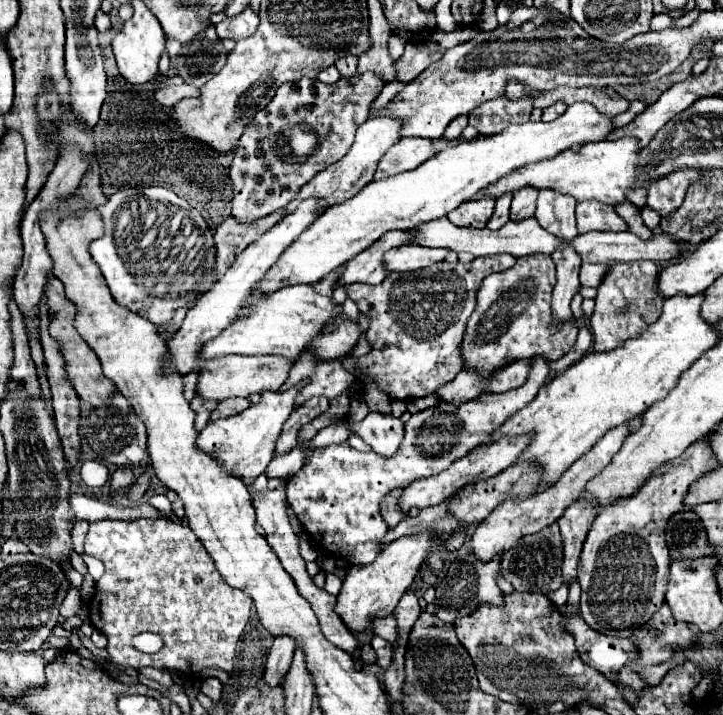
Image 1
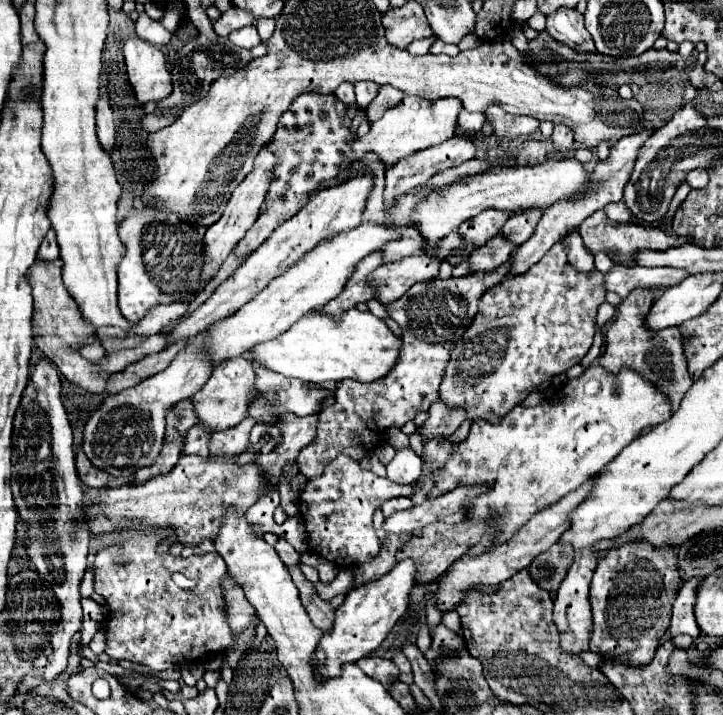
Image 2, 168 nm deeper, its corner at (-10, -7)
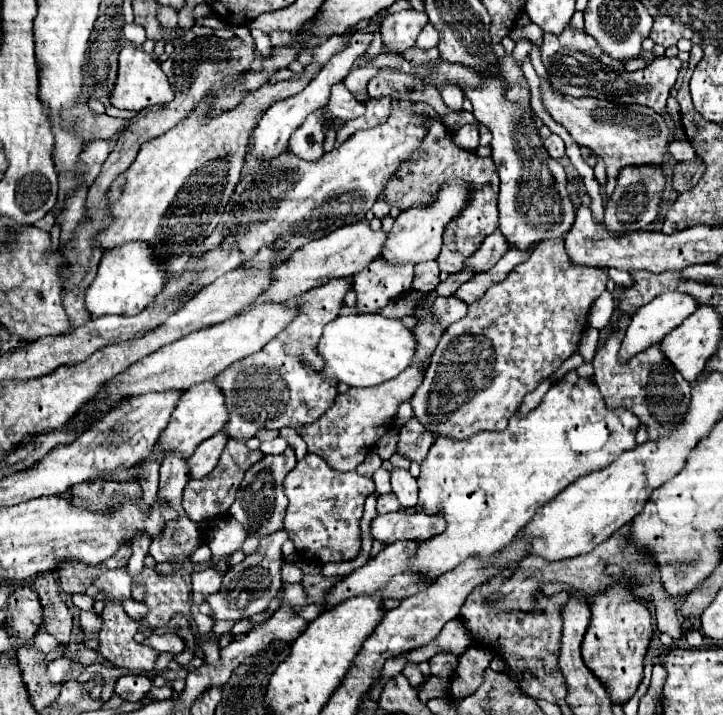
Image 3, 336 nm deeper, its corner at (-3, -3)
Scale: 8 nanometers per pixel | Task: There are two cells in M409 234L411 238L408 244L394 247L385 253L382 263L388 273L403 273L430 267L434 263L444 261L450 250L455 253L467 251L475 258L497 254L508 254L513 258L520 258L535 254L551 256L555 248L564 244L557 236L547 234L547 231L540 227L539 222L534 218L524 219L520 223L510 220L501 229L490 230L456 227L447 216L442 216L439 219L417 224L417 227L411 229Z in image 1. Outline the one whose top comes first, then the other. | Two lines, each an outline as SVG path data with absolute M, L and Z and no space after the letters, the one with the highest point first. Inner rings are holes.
M442 216L439 219L417 224L416 228L409 231L409 234L411 235L410 244L429 248L449 248L455 253L467 251L475 258L497 254L508 254L513 258L535 254L551 256L555 248L564 244L557 236L547 234L547 231L540 227L539 222L534 218L524 219L520 223L510 220L501 229L490 230L456 227L447 216Z
M408 243L387 251L382 263L388 273L416 271L444 261L449 251L449 248L429 248Z

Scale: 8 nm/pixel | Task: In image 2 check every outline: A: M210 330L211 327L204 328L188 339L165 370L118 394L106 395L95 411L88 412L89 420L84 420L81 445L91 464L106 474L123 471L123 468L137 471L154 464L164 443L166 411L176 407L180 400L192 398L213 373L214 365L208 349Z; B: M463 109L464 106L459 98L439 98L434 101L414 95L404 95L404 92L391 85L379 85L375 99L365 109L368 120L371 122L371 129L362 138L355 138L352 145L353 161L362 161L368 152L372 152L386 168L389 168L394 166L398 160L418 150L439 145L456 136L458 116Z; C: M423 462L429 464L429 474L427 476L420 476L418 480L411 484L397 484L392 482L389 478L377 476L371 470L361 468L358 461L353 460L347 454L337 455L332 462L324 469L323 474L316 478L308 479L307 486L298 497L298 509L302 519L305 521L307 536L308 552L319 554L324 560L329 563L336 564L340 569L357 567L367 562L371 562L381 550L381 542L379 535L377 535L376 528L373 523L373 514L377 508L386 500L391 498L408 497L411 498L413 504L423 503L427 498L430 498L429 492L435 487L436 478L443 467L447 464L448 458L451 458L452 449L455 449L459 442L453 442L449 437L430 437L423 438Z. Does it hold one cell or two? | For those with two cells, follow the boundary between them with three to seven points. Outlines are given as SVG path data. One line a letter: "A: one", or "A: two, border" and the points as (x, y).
A: one
B: two, border (404, 95), (395, 105), (388, 108), (371, 123)
C: one

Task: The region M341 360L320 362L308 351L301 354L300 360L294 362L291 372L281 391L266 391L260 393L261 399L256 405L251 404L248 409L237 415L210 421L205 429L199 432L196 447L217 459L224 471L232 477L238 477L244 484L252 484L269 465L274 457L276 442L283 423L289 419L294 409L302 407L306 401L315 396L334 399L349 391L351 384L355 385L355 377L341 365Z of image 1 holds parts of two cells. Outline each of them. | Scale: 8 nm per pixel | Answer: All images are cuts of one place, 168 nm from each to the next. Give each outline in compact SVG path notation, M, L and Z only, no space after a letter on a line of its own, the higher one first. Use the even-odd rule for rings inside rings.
M308 351L301 354L300 360L294 362L291 372L285 384L281 386L281 391L288 390L296 385L308 380L306 385L301 386L295 399L294 409L302 407L306 401L315 396L324 396L334 399L349 391L351 384L355 385L355 377L346 371L341 365L341 360L320 362L315 360L314 355Z
M304 380L283 393L278 391L260 393L259 403L251 404L242 413L218 421L210 421L205 429L199 432L196 447L201 452L217 459L229 475L238 477L244 484L253 485L273 459L283 423L292 415L297 394L301 390L301 386L307 383L308 380Z

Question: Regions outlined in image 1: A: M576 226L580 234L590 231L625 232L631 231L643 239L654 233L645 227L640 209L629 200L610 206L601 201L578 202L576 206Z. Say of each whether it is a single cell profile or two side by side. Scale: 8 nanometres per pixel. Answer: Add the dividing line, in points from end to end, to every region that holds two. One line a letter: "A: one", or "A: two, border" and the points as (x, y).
A: two, border (613, 206), (613, 210), (624, 221), (628, 230)

